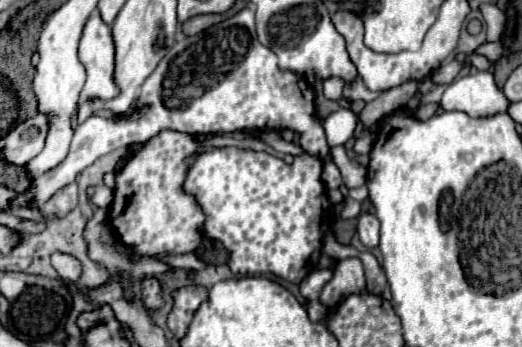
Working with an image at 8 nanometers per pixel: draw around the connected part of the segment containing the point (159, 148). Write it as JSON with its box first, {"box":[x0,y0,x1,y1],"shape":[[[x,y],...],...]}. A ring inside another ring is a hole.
{"box":[109,131,209,259],"shape":[[[161,131],[149,143],[143,143],[137,153],[127,159],[125,167],[115,175],[115,199],[113,207],[123,207],[121,213],[109,213],[109,229],[117,235],[117,241],[129,249],[129,259],[141,257],[165,257],[191,253],[205,245],[209,239],[203,235],[205,213],[197,207],[197,199],[185,191],[185,175],[189,163],[199,155],[201,143],[195,135],[181,131]],[[123,193],[129,197],[123,201]]]}

